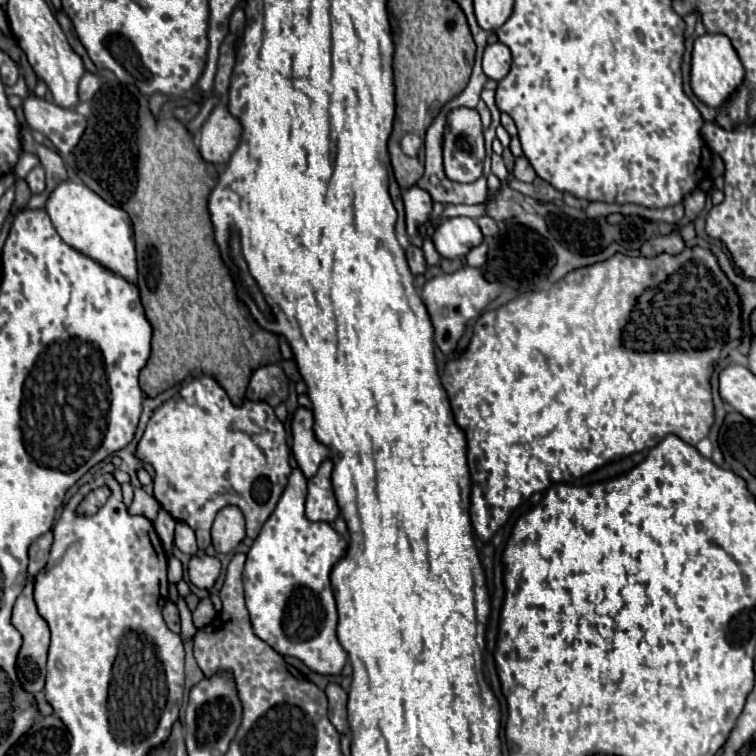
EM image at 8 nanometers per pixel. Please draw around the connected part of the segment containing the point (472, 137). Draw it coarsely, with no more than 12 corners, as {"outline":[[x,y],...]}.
{"outline":[[455,108],[443,136],[445,174],[473,182],[483,174],[481,118]]}

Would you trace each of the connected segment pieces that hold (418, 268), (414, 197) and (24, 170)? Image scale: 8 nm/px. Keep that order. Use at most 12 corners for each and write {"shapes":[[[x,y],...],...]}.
{"shapes":[[[421,248],[405,250],[413,276],[427,270]],[[419,186],[403,192],[407,232],[415,236],[433,210]],[[22,152],[14,169],[16,179],[25,178],[40,163],[37,156]]]}

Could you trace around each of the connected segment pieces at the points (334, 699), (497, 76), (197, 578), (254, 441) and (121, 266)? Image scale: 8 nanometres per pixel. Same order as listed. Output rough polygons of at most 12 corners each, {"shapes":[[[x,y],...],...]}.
{"shapes":[[[331,682],[329,720],[339,734],[349,732],[347,692]],[[489,44],[483,54],[485,76],[499,82],[511,68],[509,48]],[[197,554],[189,562],[189,580],[197,588],[211,588],[221,562]],[[211,376],[153,412],[153,496],[211,544],[225,506],[255,540],[291,472],[273,408]],[[63,180],[45,202],[69,246],[137,284],[125,210]]]}

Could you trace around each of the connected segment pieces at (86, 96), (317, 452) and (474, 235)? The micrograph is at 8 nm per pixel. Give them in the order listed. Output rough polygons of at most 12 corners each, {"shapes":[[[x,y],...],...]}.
{"shapes":[[[91,72],[79,82],[81,102],[99,90],[99,78]],[[297,408],[291,420],[293,454],[313,478],[329,448],[313,434],[313,412]],[[473,218],[443,220],[431,236],[441,258],[481,242]]]}

